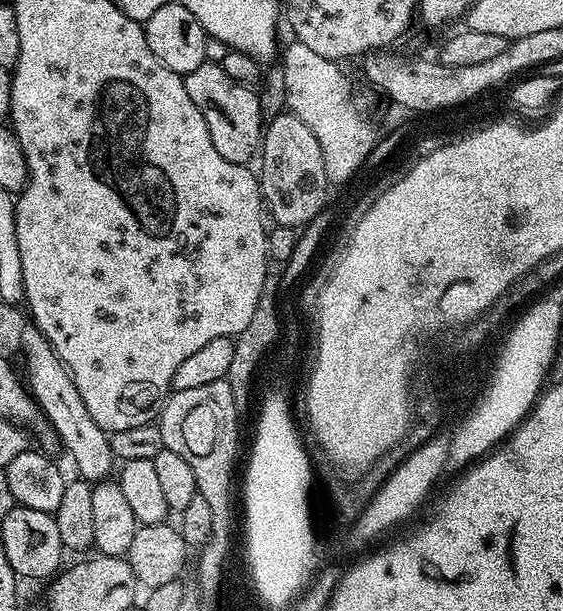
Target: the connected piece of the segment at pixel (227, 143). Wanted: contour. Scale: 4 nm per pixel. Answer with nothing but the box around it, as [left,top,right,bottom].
[183,60,265,166]

